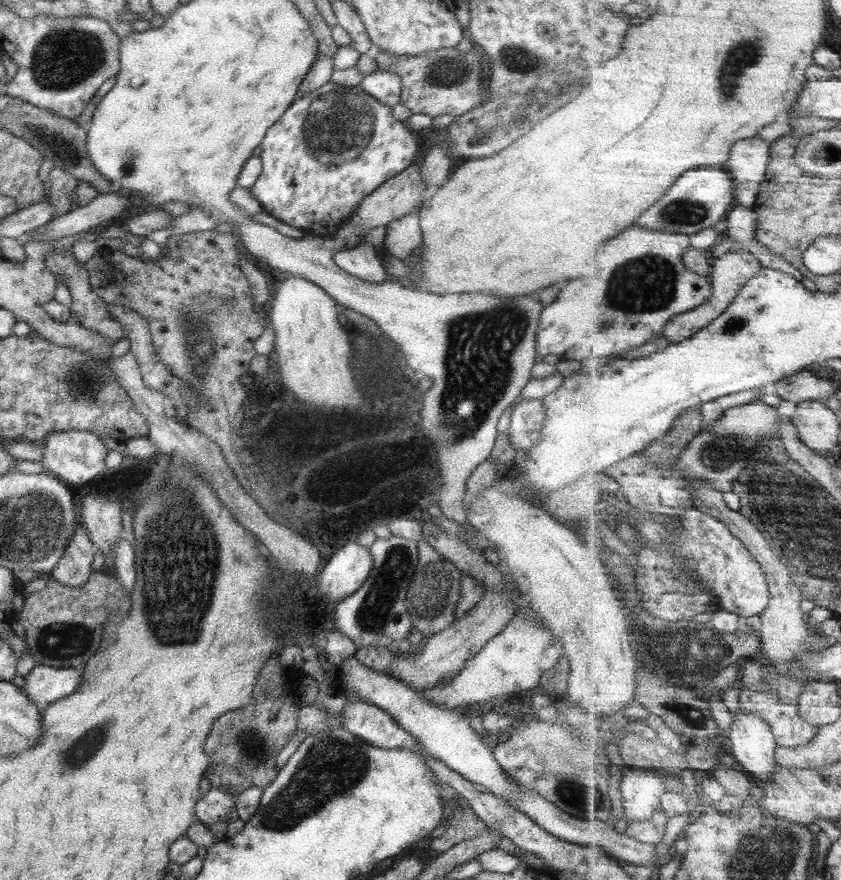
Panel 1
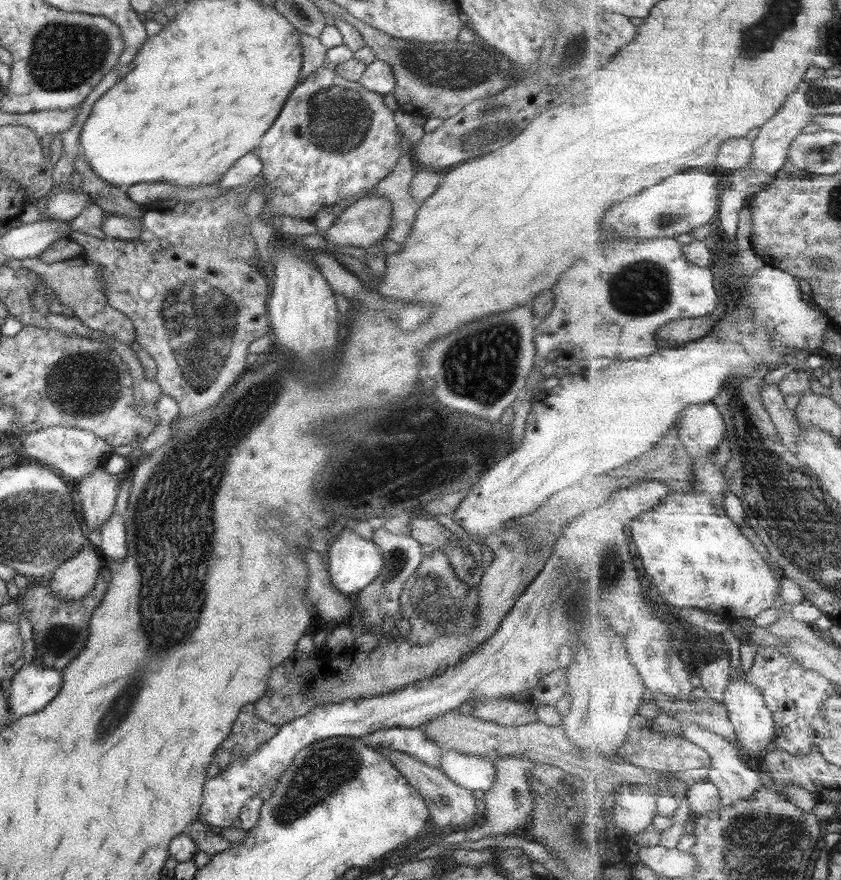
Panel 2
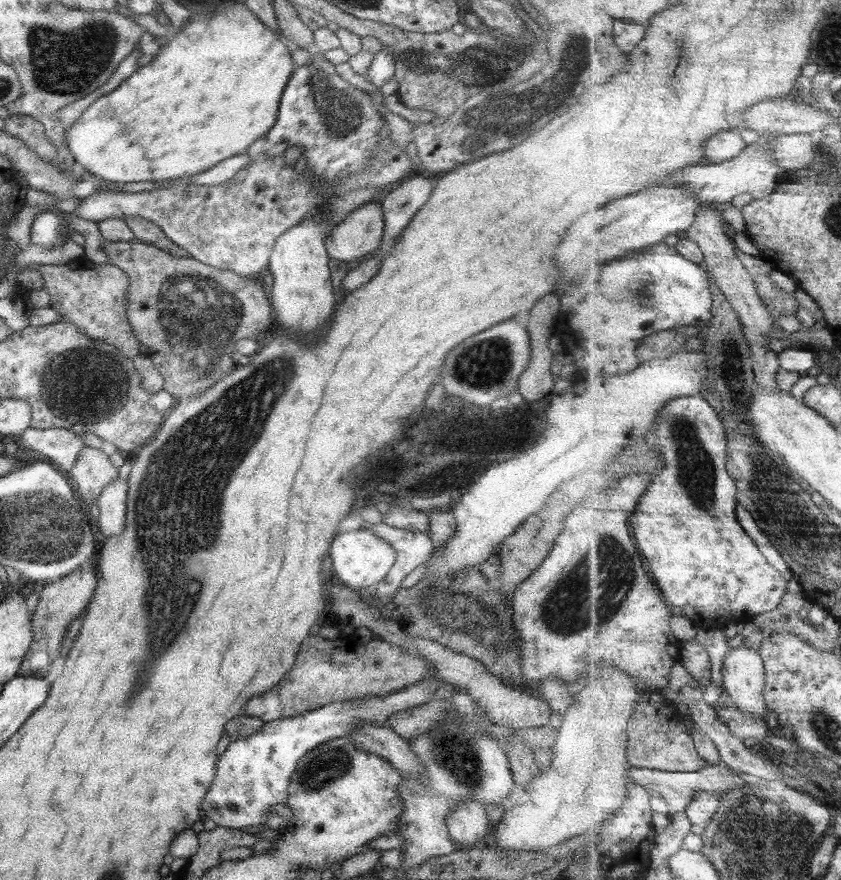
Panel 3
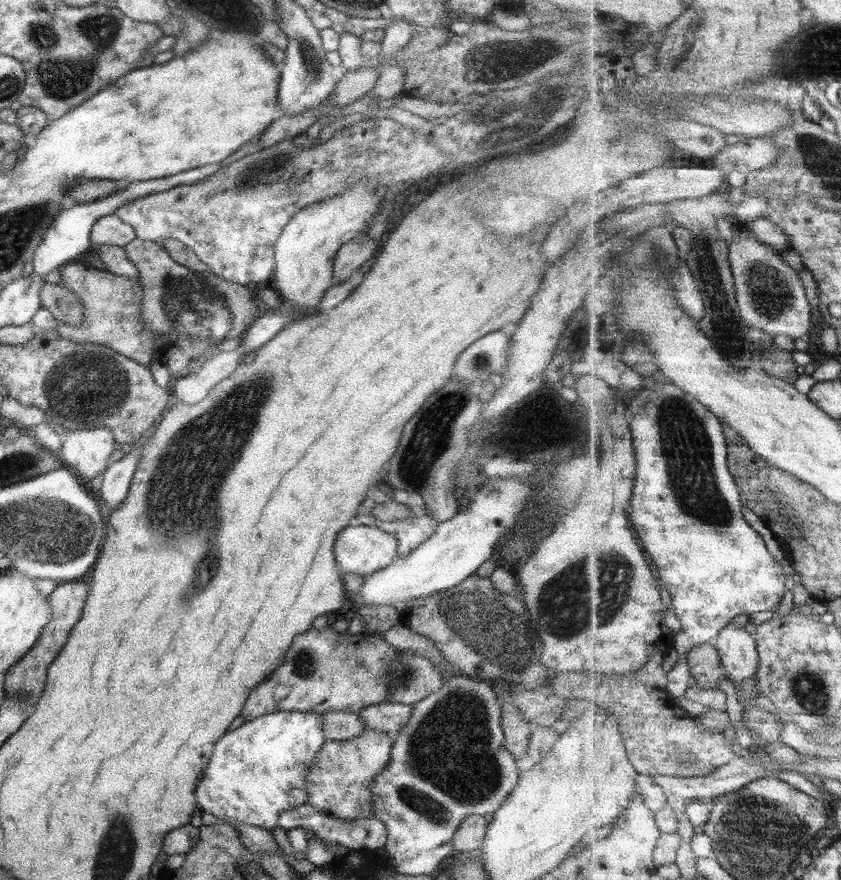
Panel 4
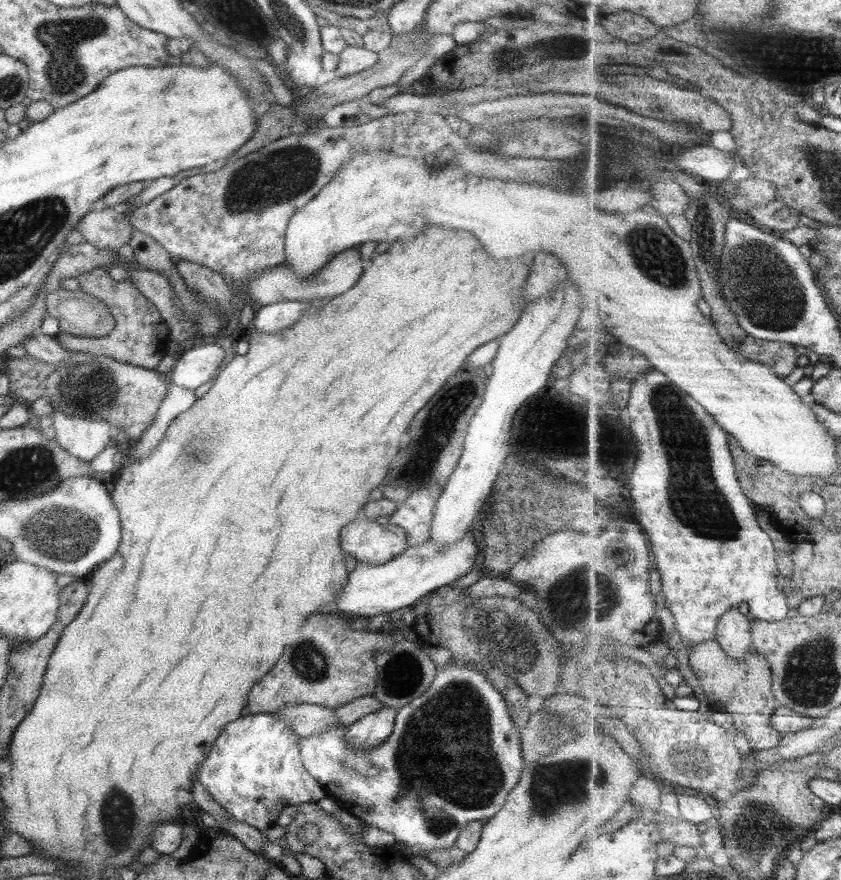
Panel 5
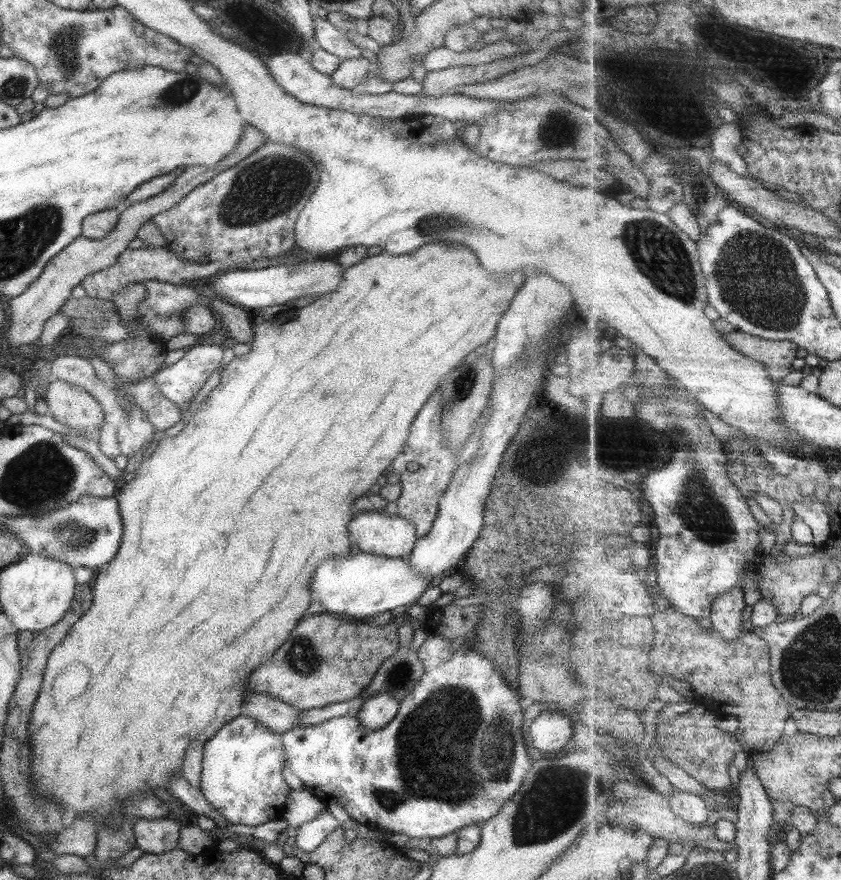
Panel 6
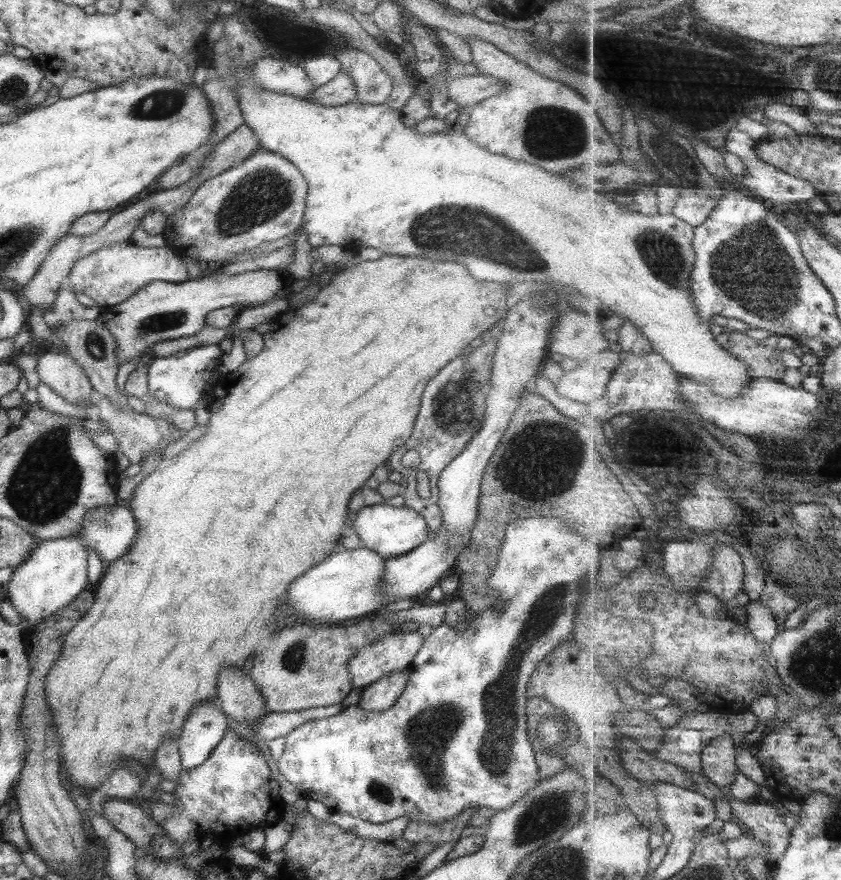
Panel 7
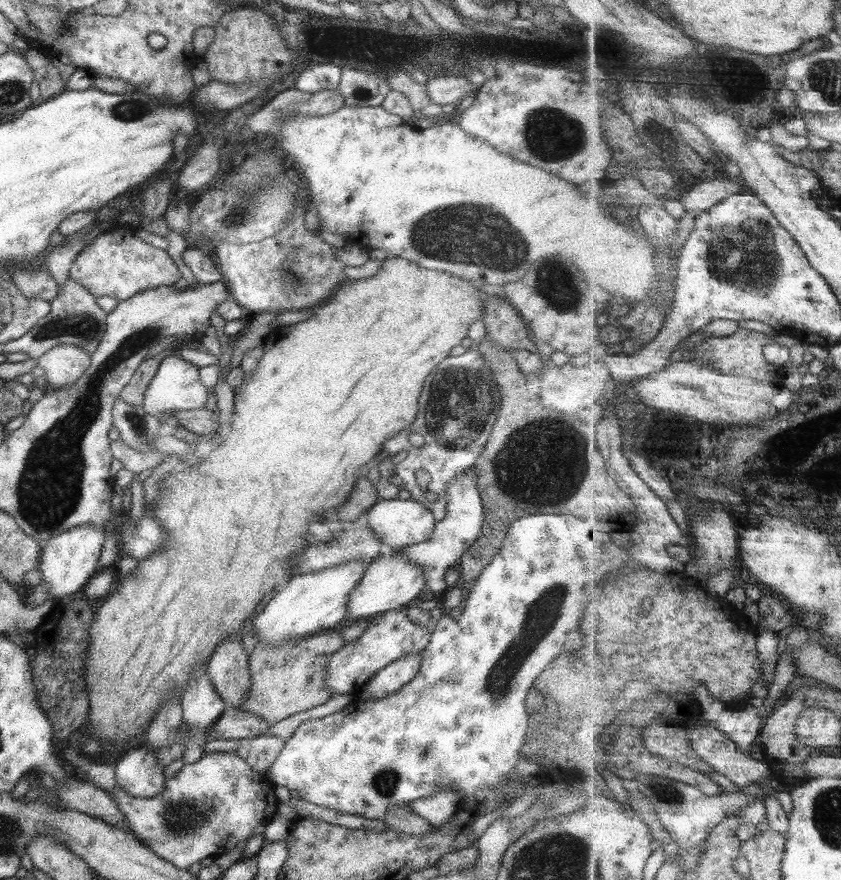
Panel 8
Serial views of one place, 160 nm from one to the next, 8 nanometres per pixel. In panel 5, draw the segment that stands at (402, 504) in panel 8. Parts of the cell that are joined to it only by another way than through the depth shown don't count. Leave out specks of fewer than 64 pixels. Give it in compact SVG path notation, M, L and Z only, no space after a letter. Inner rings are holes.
M371 519L353 520L339 531L339 544L345 556L351 556L357 562L365 564L383 564L399 556L405 548L406 536L402 528L394 524L378 524Z

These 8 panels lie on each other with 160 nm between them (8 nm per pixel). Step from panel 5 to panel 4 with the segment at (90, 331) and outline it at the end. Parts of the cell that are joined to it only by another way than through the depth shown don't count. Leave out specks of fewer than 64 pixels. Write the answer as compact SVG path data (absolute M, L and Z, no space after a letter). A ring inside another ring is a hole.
M43 284L39 292L40 308L47 310L61 324L71 328L81 326L83 322L83 307L79 299L56 284Z

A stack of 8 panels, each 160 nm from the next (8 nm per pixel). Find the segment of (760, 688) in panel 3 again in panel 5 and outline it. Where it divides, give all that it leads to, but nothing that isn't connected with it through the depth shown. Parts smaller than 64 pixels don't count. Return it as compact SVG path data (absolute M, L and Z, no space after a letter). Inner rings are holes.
M732 608L720 618L715 639L731 658L743 660L754 650L751 629L751 620L737 608Z

